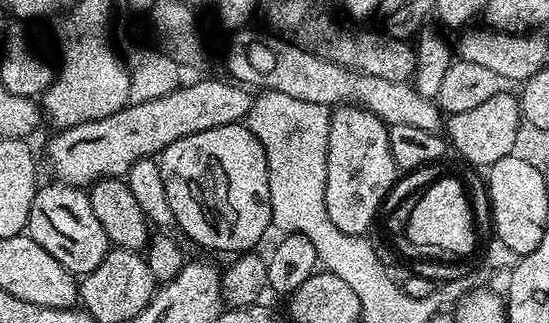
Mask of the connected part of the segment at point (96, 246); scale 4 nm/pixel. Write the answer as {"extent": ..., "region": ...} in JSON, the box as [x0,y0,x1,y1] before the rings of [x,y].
{"extent":[26,184,112,275],"region":[[[53,184],[43,189],[41,186],[34,194],[26,220],[28,236],[40,243],[40,247],[44,247],[44,251],[48,251],[48,255],[52,255],[52,259],[69,273],[85,275],[96,271],[112,246],[104,227],[100,227],[100,219],[96,219],[96,211],[92,211],[90,194],[77,185]]]}

